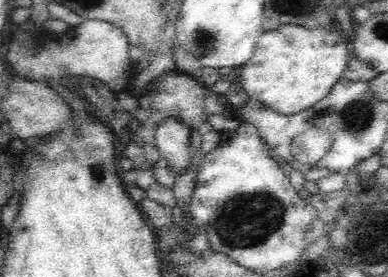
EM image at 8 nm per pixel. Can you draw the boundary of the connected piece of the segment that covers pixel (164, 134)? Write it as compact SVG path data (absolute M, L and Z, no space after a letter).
M167 117L163 119L155 131L155 147L158 149L161 158L167 161L169 169L176 173L179 177L186 173L190 160L190 141L191 129L176 117Z

